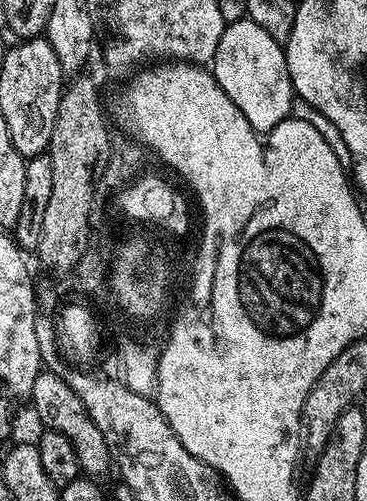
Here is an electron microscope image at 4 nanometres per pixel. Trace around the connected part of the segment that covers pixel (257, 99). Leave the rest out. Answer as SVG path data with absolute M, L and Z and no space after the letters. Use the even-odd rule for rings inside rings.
M243 19L227 24L217 44L212 72L219 87L240 107L255 133L266 135L291 114L294 92L285 48L254 21ZM227 81L240 89L232 88Z

